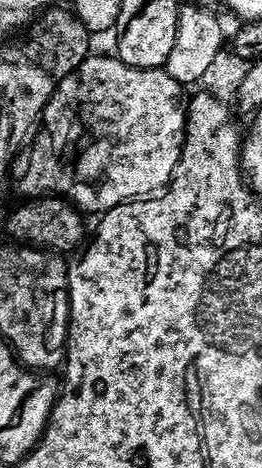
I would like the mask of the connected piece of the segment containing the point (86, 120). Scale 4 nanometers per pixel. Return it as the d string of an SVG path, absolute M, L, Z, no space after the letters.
M113 54L86 56L76 73L76 80L73 93L62 91L54 95L45 108L42 124L28 149L30 152L25 160L25 169L17 180L18 190L25 195L22 197L40 198L46 194L64 196L72 200L82 213L104 214L128 200L160 193L173 179L185 145L187 96L181 93L183 85L164 67L127 66Z

